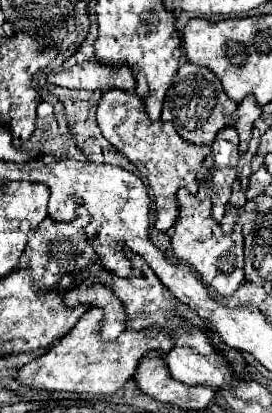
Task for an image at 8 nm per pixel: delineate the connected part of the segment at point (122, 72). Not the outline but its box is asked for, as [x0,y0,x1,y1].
[47,60,135,90]

